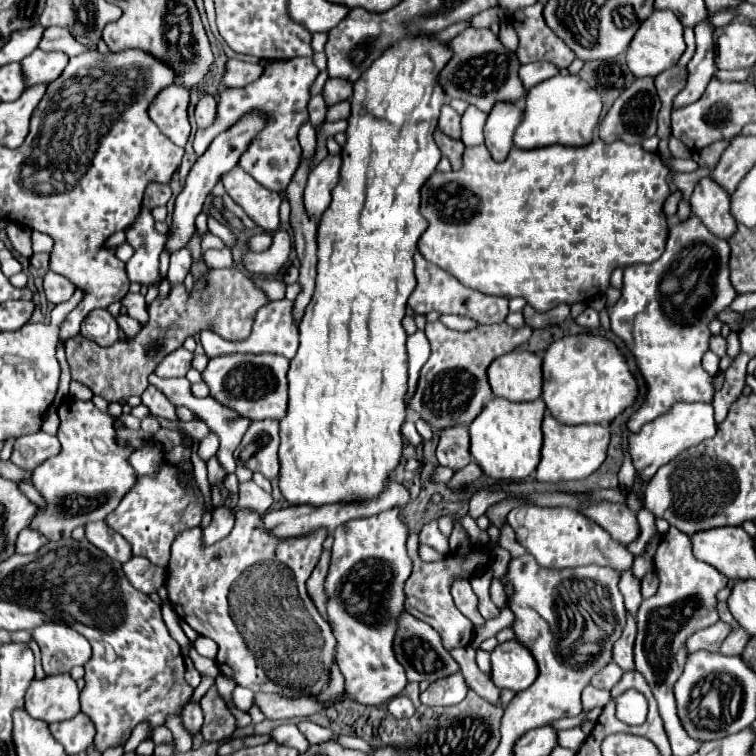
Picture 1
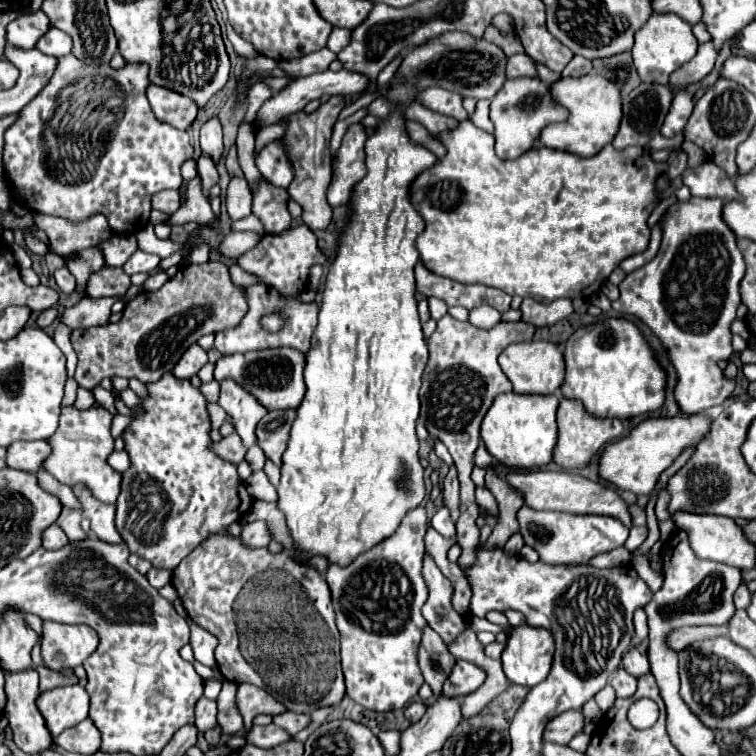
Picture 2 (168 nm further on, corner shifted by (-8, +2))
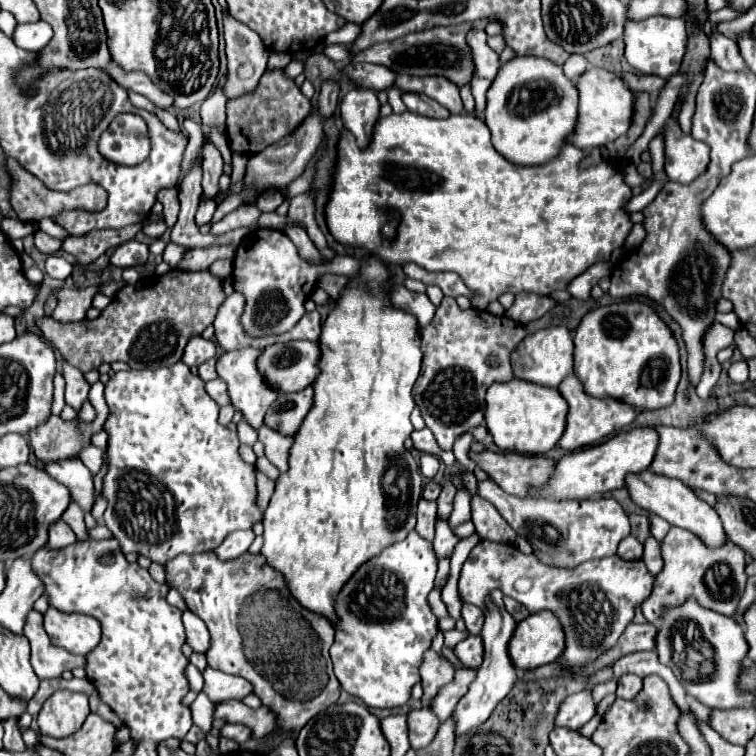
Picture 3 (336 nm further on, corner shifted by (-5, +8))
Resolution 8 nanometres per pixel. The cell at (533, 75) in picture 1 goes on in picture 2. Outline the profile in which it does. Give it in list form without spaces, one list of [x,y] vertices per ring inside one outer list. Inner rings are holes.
[[[524,52],[522,54],[514,54],[514,56],[510,56],[508,76],[510,78],[538,78],[536,62]]]

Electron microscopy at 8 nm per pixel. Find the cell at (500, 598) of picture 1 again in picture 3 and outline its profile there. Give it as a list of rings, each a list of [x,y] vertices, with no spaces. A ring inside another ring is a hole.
[[[505,596],[503,598],[503,602],[505,602],[505,608],[507,608],[507,612],[517,620],[517,622],[521,622],[529,612],[527,612],[527,608],[523,606],[523,604],[519,604],[517,600],[513,600],[513,598],[509,598],[509,596]]]

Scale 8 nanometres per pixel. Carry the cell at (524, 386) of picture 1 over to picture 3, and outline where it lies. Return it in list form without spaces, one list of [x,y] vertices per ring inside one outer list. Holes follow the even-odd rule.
[[[551,326],[523,338],[511,354],[511,364],[517,378],[557,388],[561,380],[573,372],[573,332],[565,326]]]

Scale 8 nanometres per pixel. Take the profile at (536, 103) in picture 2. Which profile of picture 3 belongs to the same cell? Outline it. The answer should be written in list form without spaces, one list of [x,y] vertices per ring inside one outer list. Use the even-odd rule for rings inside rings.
[[[515,56],[499,68],[499,72],[487,92],[485,124],[491,130],[495,150],[499,154],[503,154],[509,162],[521,164],[521,166],[547,164],[547,162],[555,160],[555,156],[567,144],[567,136],[571,136],[571,132],[575,130],[577,104],[579,104],[577,86],[563,74],[563,68],[559,64],[555,64],[547,58],[537,58],[537,56]]]

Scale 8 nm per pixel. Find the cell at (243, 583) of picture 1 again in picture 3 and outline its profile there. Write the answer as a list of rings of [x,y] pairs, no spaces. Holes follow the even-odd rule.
[[[213,552],[181,554],[179,558],[173,558],[171,562],[165,564],[165,572],[167,572],[169,588],[175,588],[183,596],[187,608],[205,622],[211,634],[211,644],[209,644],[209,650],[205,652],[209,666],[249,680],[253,686],[253,694],[259,694],[261,704],[267,706],[271,712],[275,712],[277,716],[275,732],[279,732],[279,736],[271,738],[271,734],[267,734],[269,738],[267,748],[261,754],[269,754],[283,740],[295,738],[299,730],[315,714],[319,714],[319,710],[325,710],[327,706],[339,700],[341,686],[333,674],[331,658],[329,658],[329,648],[333,644],[335,630],[325,618],[319,618],[317,614],[303,610],[303,606],[299,606],[287,594],[287,586],[283,586],[283,580],[279,578],[279,574],[275,574],[275,570],[271,570],[271,566],[263,562],[261,554],[247,552],[231,562],[219,562],[219,558],[213,556]],[[319,634],[327,634],[327,654],[323,650],[323,640]]]

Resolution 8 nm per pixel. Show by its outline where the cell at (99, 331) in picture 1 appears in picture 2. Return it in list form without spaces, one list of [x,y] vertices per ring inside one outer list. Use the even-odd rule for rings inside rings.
[[[84,296],[60,316],[60,322],[70,326],[72,330],[106,326],[110,324],[110,308],[114,302],[116,300],[88,300],[88,296]]]

